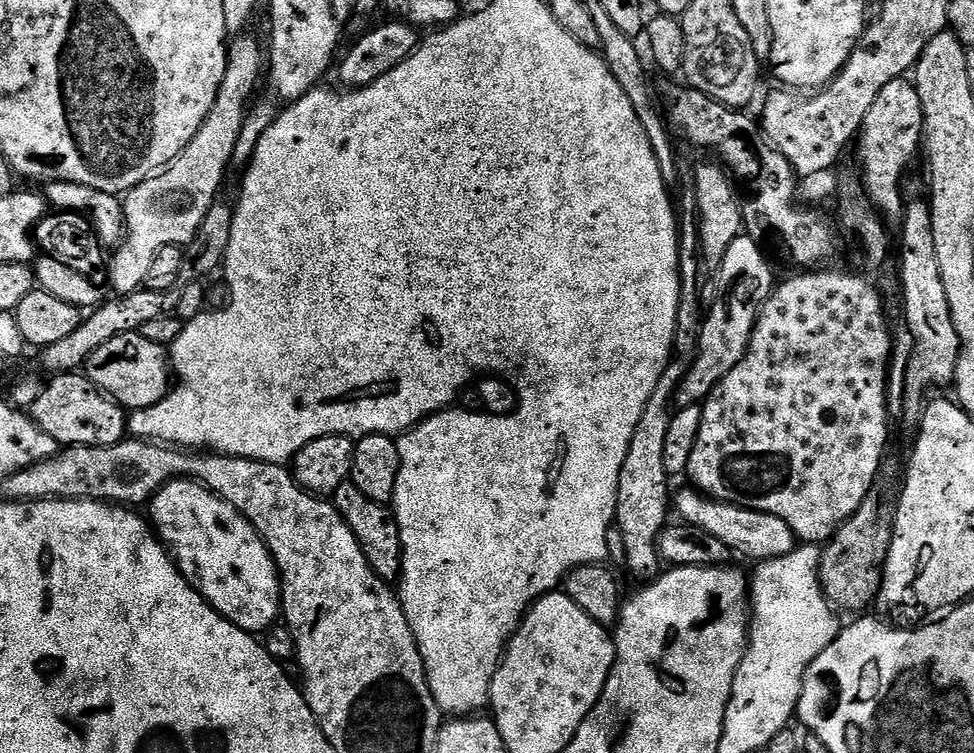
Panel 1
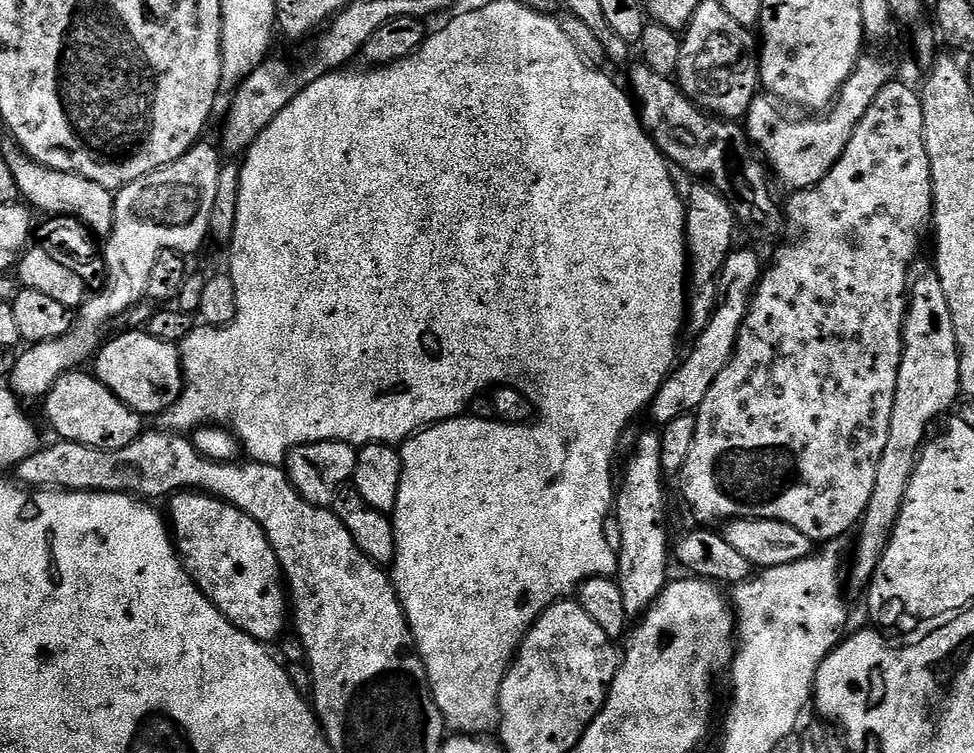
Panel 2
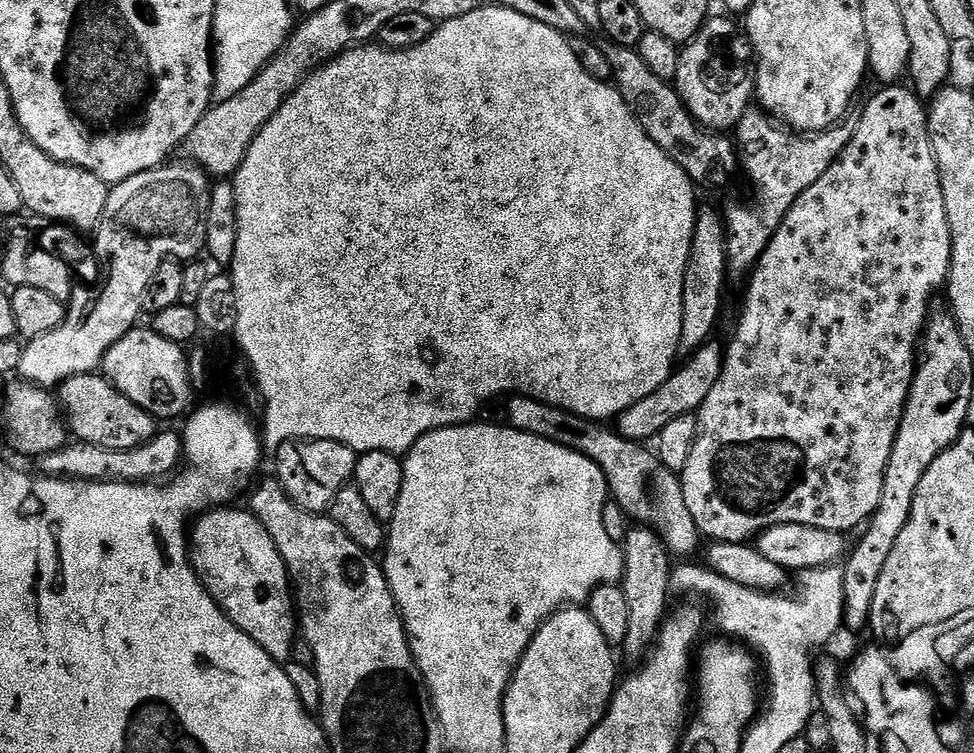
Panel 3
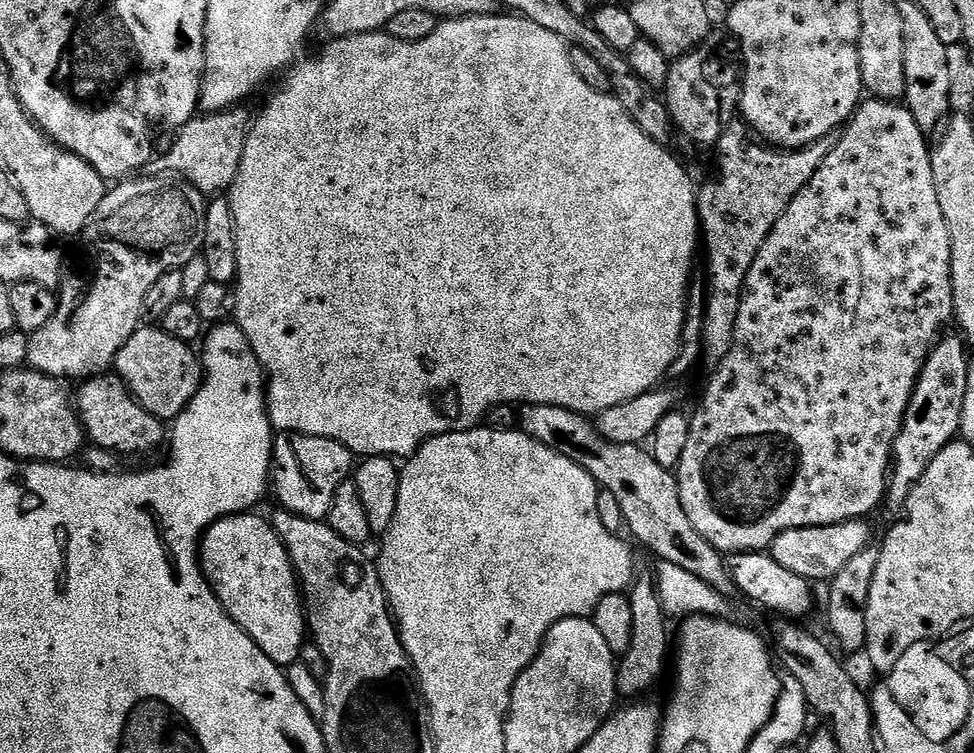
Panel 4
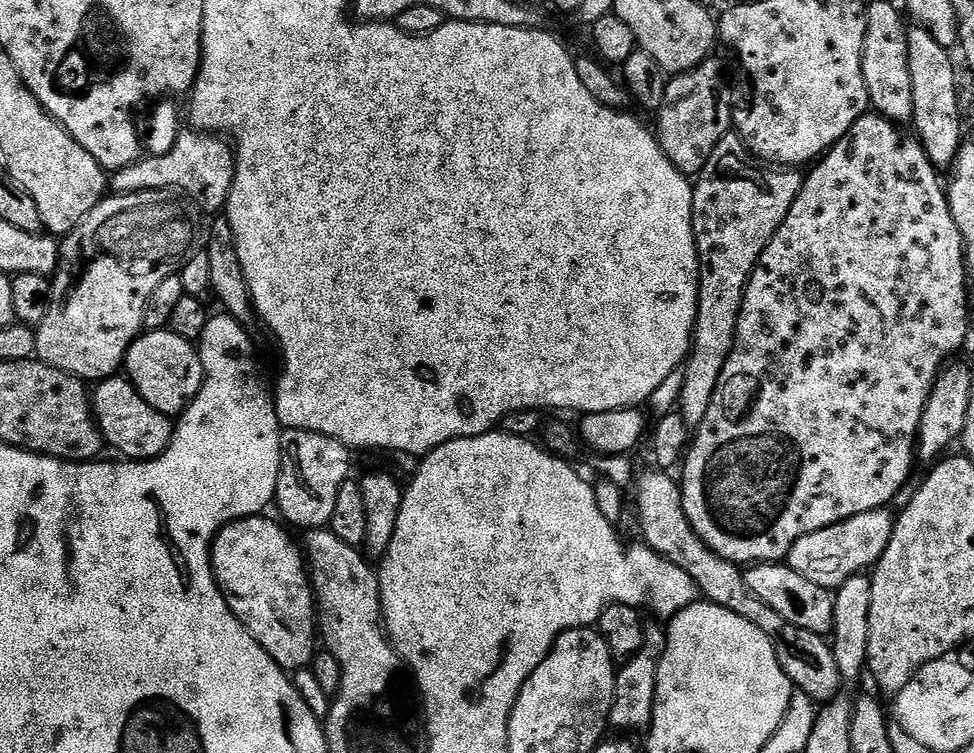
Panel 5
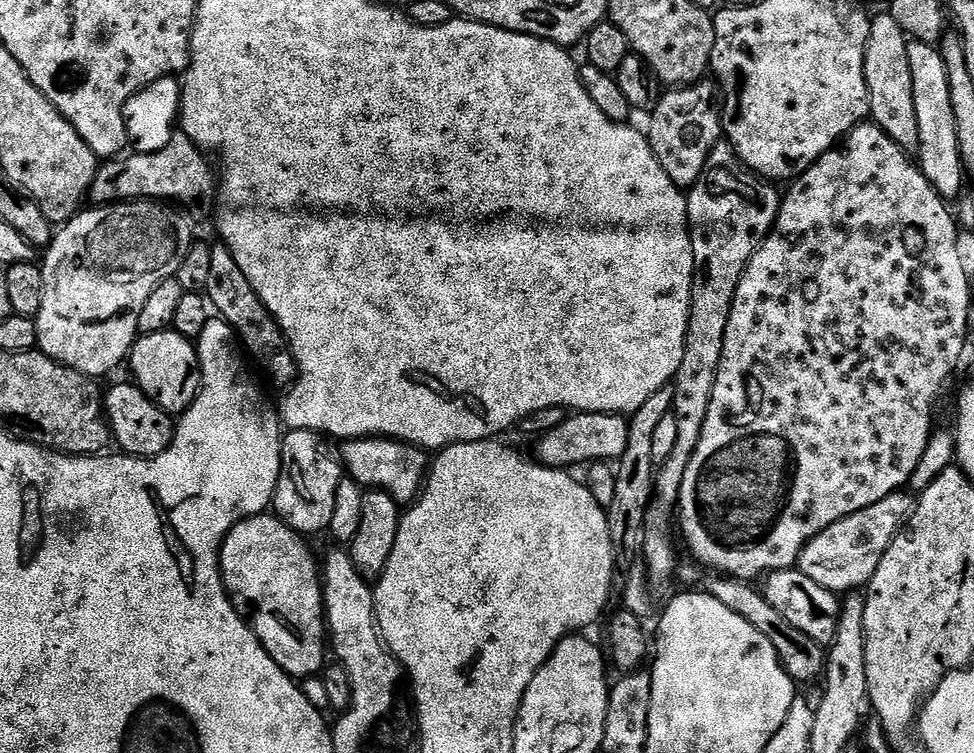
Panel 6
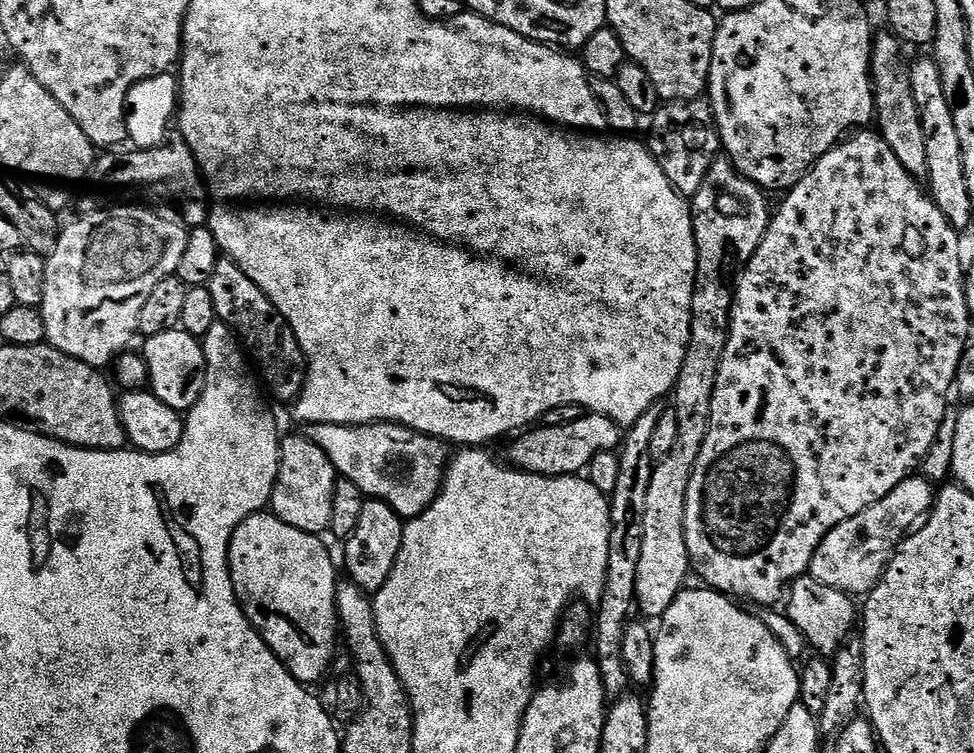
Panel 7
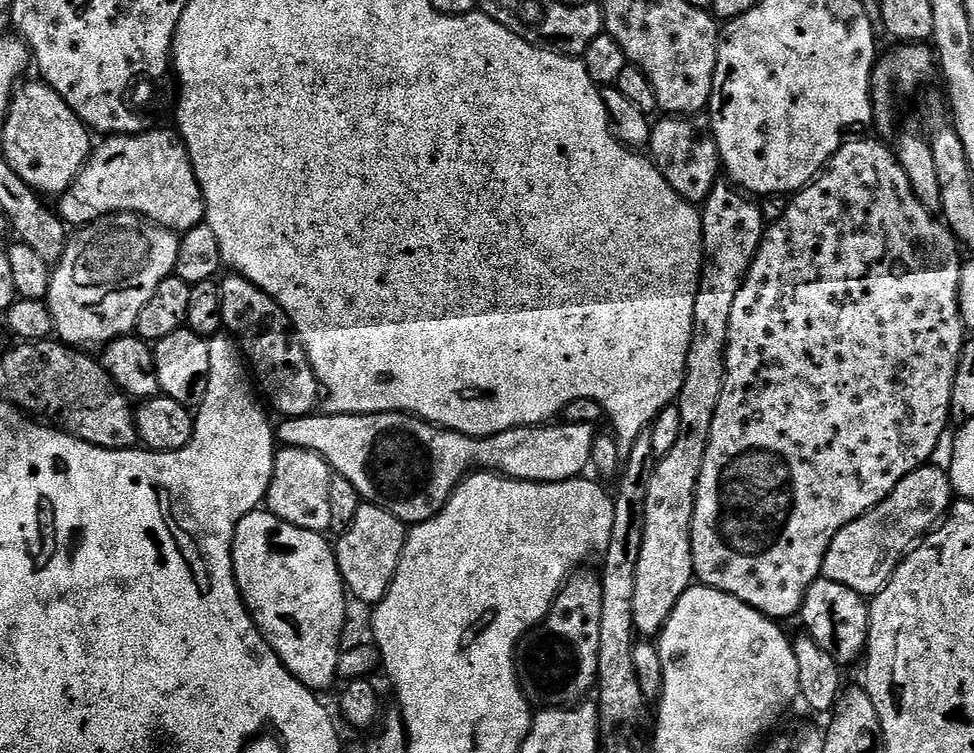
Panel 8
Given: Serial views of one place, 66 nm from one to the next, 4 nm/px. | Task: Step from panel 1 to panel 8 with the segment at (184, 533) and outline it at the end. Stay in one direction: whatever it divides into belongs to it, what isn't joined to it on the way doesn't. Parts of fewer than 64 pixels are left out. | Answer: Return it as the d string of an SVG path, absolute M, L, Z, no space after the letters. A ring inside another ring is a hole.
M257 510L238 522L232 539L236 585L252 621L292 677L313 690L337 683L340 639L350 605L328 538L323 532L290 526L270 511Z

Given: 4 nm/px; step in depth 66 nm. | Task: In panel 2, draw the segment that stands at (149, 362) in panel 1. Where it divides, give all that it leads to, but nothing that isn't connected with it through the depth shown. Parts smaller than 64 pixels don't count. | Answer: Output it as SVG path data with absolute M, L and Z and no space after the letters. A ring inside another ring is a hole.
M124 330L121 333L121 336L114 337L112 341L109 339L107 342L101 343L94 357L94 365L96 364L94 375L115 396L122 398L122 402L126 402L126 406L139 412L141 417L163 417L164 413L169 412L174 406L174 402L178 402L178 398L184 392L184 368L180 365L180 349L170 342L162 342L158 338L154 338L146 330Z

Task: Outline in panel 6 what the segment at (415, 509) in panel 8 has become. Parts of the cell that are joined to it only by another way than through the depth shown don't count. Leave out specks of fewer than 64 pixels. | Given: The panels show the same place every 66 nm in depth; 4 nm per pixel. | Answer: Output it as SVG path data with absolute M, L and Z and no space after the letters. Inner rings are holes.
M576 412L569 415L556 429L541 435L535 441L535 459L547 468L572 470L575 464L588 466L593 461L619 461L626 450L628 420L623 415L611 412ZM366 436L362 440L343 441L342 463L345 473L365 489L386 492L395 498L397 504L408 506L419 497L426 483L430 456L425 449L404 444L401 440Z

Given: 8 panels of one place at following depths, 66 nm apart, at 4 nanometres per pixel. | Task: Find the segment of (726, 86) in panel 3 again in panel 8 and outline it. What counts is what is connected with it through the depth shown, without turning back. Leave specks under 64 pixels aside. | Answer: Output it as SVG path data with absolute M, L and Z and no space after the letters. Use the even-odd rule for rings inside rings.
M669 115L664 120L656 120L648 139L647 151L652 165L662 174L662 178L683 200L697 206L703 205L712 189L717 187L716 175L721 175L722 165L716 149L716 140L703 123L692 118Z

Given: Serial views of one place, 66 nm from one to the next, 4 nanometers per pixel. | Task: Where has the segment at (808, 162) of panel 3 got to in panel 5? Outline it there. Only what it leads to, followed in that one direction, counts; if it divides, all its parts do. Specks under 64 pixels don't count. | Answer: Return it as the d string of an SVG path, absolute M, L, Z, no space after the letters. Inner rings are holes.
M735 134L720 139L718 146L714 146L714 154L706 162L699 176L695 177L692 189L692 225L696 253L700 256L700 289L696 307L696 327L692 329L692 347L688 359L682 365L686 370L686 379L678 405L679 414L689 430L699 428L702 418L706 418L710 398L714 398L718 378L736 341L736 323L740 317L740 307L744 301L748 280L760 261L762 250L766 250L770 238L774 238L778 226L782 226L786 214L790 214L790 206L794 206L794 198L798 198L802 190L804 177L805 173L800 170L781 170L776 166L765 166L753 158L751 150L745 146L742 138Z

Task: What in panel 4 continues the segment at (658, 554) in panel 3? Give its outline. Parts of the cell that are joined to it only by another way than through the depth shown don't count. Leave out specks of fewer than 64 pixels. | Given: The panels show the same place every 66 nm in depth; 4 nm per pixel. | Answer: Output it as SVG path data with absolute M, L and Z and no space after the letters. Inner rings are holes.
M644 576L631 585L627 593L630 611L634 618L634 638L630 638L630 646L619 657L616 666L616 690L621 697L640 698L643 692L648 692L660 680L664 672L664 663L669 663L668 624L670 618L664 612L664 604L660 600L660 589L657 581Z

